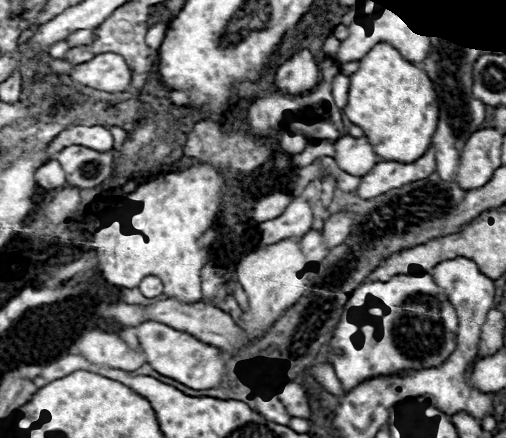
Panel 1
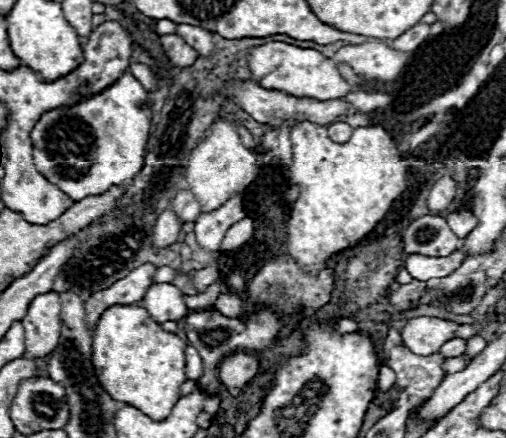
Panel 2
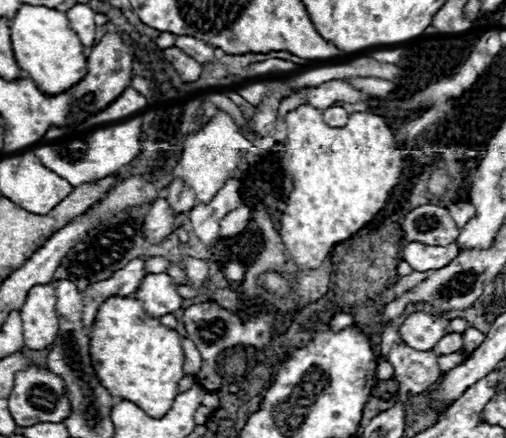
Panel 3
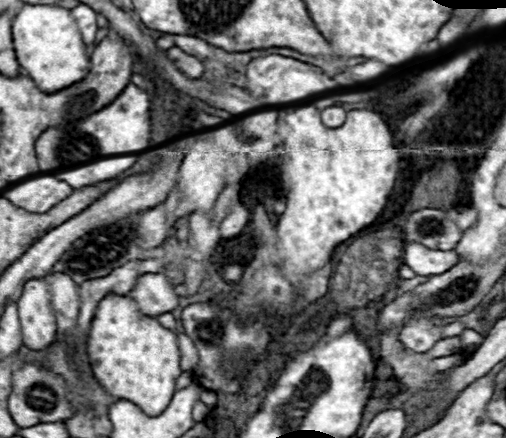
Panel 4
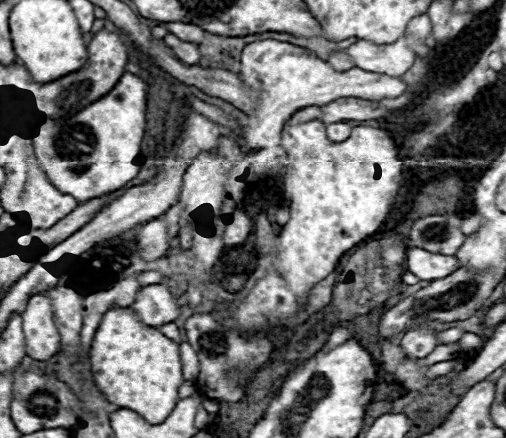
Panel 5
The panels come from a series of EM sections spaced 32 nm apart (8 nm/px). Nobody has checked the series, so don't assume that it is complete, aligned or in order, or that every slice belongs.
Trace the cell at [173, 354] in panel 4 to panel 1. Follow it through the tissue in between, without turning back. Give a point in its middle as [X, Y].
[392, 101]

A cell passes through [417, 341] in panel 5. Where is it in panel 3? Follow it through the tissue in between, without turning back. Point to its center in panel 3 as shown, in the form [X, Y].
[422, 331]

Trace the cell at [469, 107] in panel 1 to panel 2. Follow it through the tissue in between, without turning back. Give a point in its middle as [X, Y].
[92, 411]

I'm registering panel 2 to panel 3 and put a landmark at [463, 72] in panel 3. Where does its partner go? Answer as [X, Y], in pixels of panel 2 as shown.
[466, 84]

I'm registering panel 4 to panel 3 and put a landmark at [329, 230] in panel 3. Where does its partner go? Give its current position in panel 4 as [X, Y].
[328, 230]

